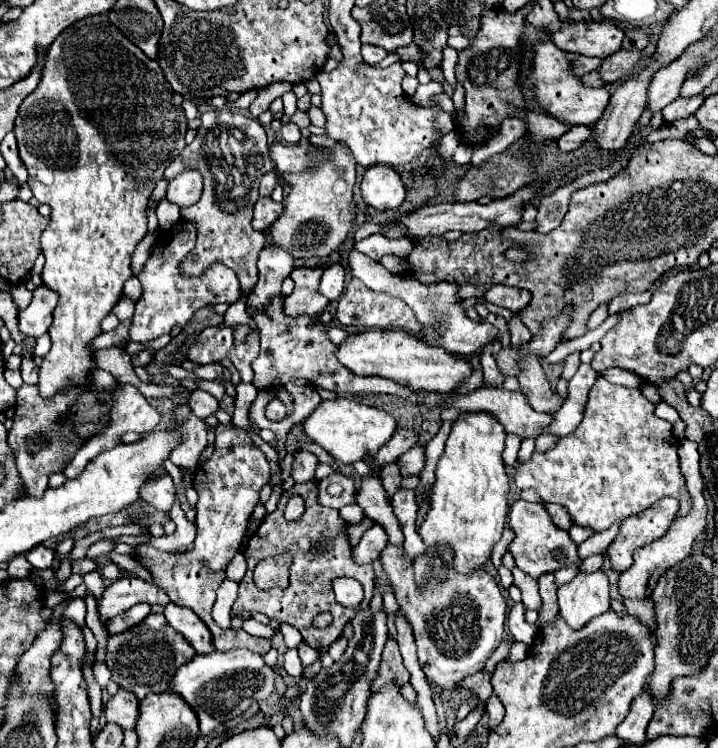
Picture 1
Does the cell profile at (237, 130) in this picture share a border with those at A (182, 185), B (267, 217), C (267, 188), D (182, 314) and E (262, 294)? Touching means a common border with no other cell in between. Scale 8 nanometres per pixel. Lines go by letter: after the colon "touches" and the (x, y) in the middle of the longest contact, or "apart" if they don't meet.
A: touches (202, 189)
B: touches (253, 216)
C: touches (260, 181)
D: touches (232, 270)
E: touches (257, 269)

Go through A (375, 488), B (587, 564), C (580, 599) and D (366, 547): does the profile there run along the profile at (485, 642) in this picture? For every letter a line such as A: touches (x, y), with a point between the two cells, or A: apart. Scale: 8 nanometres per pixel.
A: touches (394, 544)
B: apart
C: apart
D: touches (382, 551)

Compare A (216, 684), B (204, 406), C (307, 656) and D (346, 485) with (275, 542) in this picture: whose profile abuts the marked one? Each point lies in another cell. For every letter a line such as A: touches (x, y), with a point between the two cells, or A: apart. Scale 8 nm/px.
A: apart
B: apart
C: touches (311, 647)
D: touches (320, 503)

